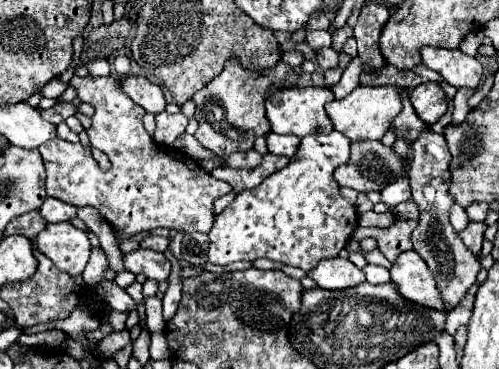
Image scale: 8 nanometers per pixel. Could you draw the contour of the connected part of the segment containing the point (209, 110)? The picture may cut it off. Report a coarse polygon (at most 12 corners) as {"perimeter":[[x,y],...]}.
{"perimeter":[[231,58],[191,98],[193,134],[219,162],[271,132],[271,86],[293,88],[285,62],[253,72]]}

